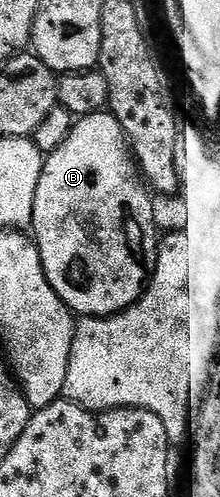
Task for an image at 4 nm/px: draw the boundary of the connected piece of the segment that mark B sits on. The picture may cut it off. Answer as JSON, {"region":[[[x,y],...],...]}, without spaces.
{"region":[[[109,111],[93,113],[87,117],[77,118],[70,134],[56,151],[52,151],[43,160],[40,183],[36,187],[36,203],[34,204],[34,219],[32,222],[32,240],[40,251],[40,259],[44,267],[44,275],[48,275],[48,283],[60,295],[60,299],[75,314],[82,317],[113,317],[130,305],[134,305],[142,297],[151,277],[152,267],[157,263],[157,249],[160,240],[159,230],[154,223],[152,215],[152,193],[144,180],[129,141],[126,140],[126,132],[120,127],[120,123],[114,114]]]}

